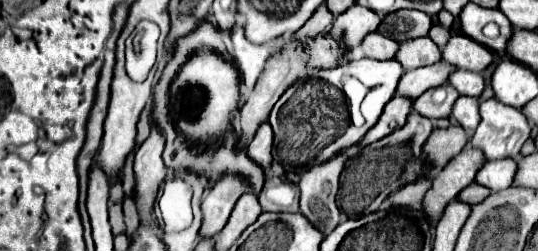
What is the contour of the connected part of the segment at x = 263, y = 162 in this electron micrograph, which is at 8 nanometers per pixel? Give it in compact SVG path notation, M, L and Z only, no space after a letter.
M268 122L260 125L252 143L248 145L248 155L264 169L270 171L272 163L272 149L274 147L274 133Z

